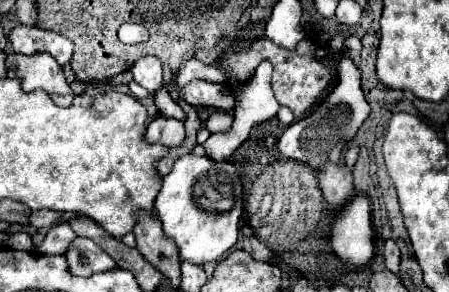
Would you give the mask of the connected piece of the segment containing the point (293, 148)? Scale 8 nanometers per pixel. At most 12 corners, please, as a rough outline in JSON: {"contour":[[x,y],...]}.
{"contour":[[341,59],[329,97],[279,139],[289,159],[341,161],[371,111]]}

